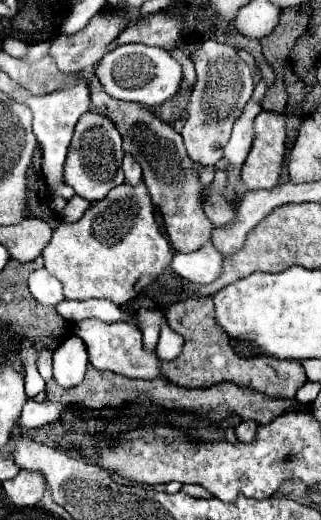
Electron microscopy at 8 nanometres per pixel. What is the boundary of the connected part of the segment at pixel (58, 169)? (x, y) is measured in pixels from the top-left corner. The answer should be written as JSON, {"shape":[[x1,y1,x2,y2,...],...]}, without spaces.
{"shape":[[79,80,71,88,63,88,53,94,35,96,35,98,27,100,27,104,33,110,33,132,43,148,42,174,49,186,63,180,63,167,65,158,67,158,67,148,69,148,71,136,73,136,73,128,75,128,77,120,81,118,81,114,85,114,91,108,89,92,91,92,89,84]]}

